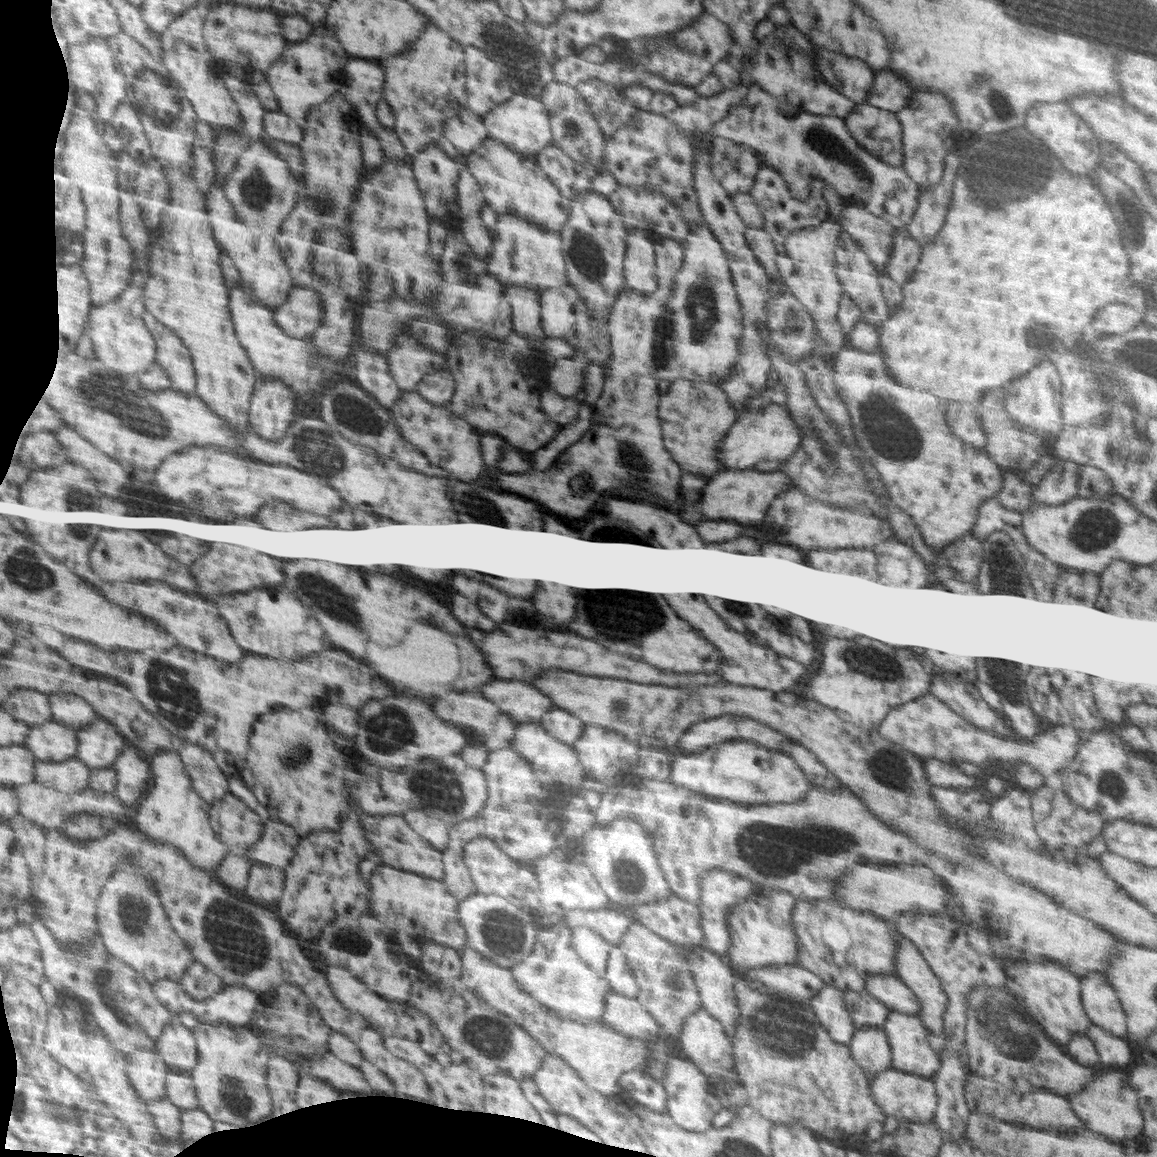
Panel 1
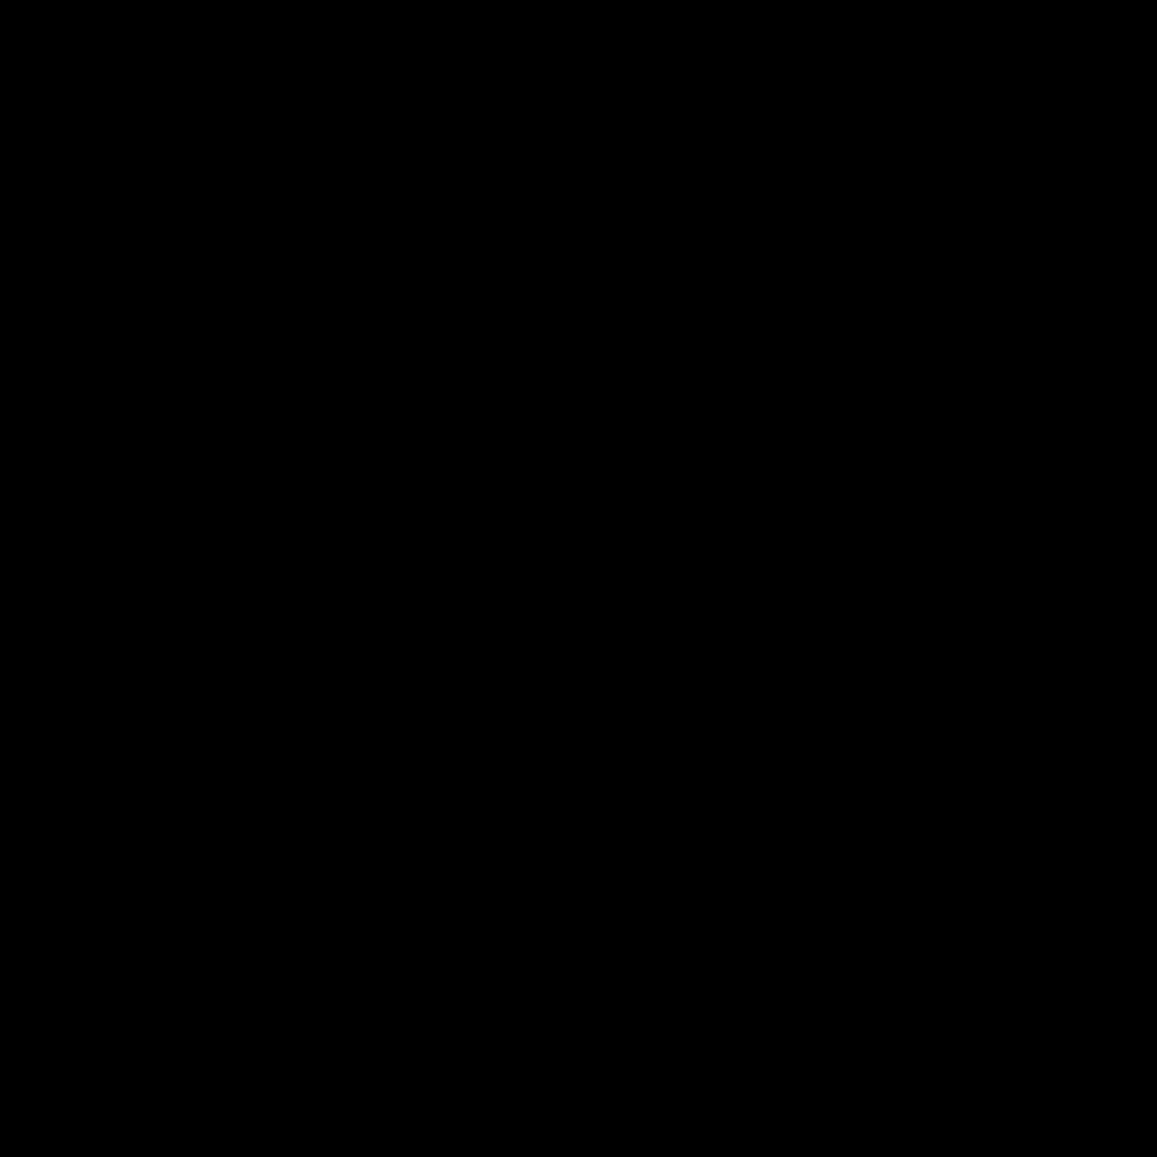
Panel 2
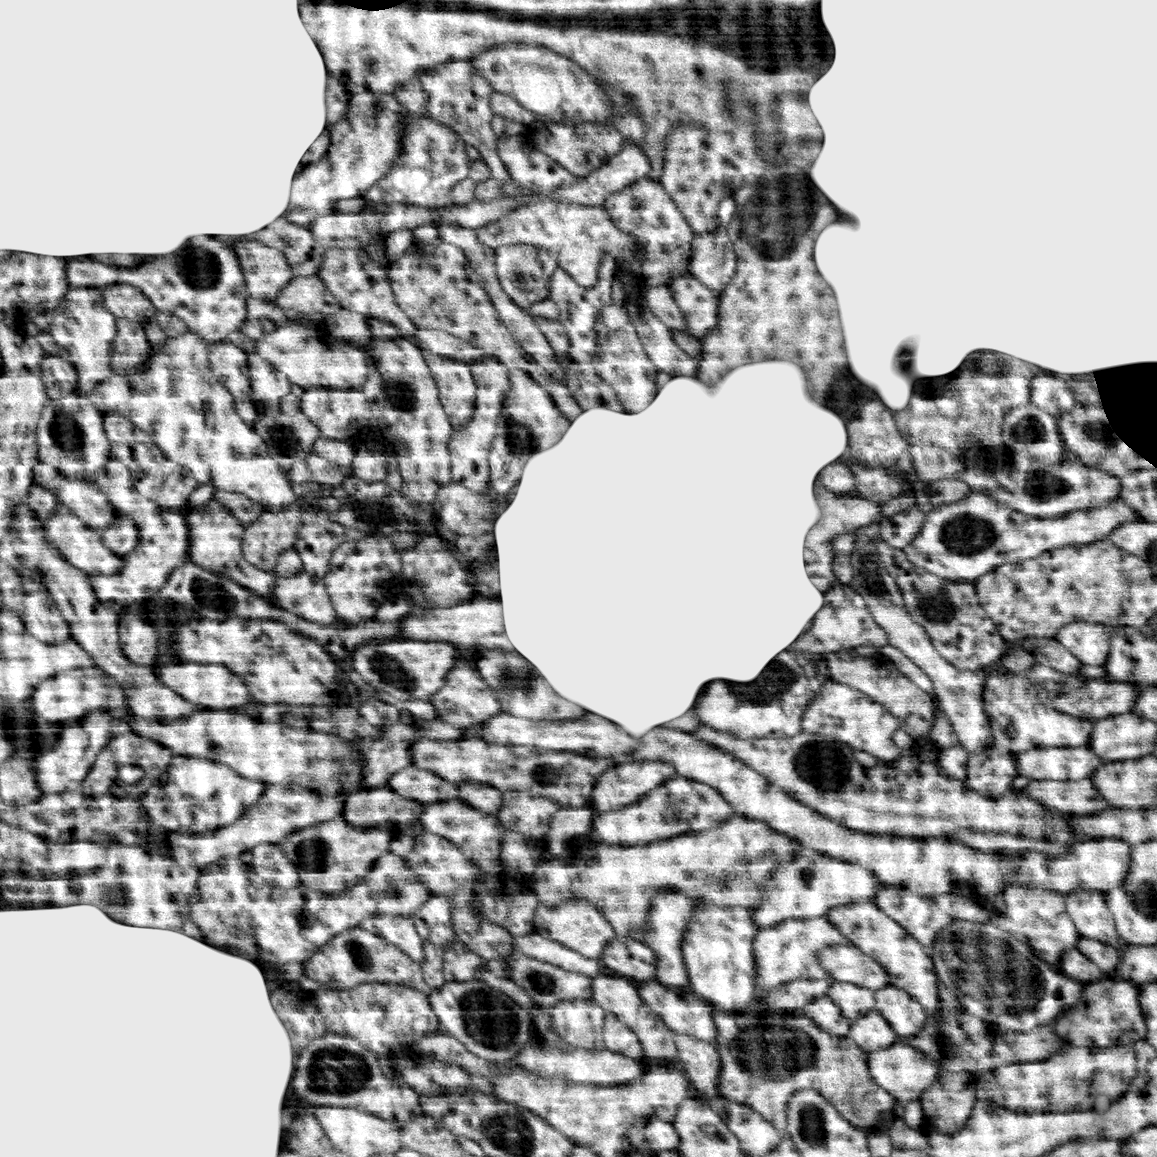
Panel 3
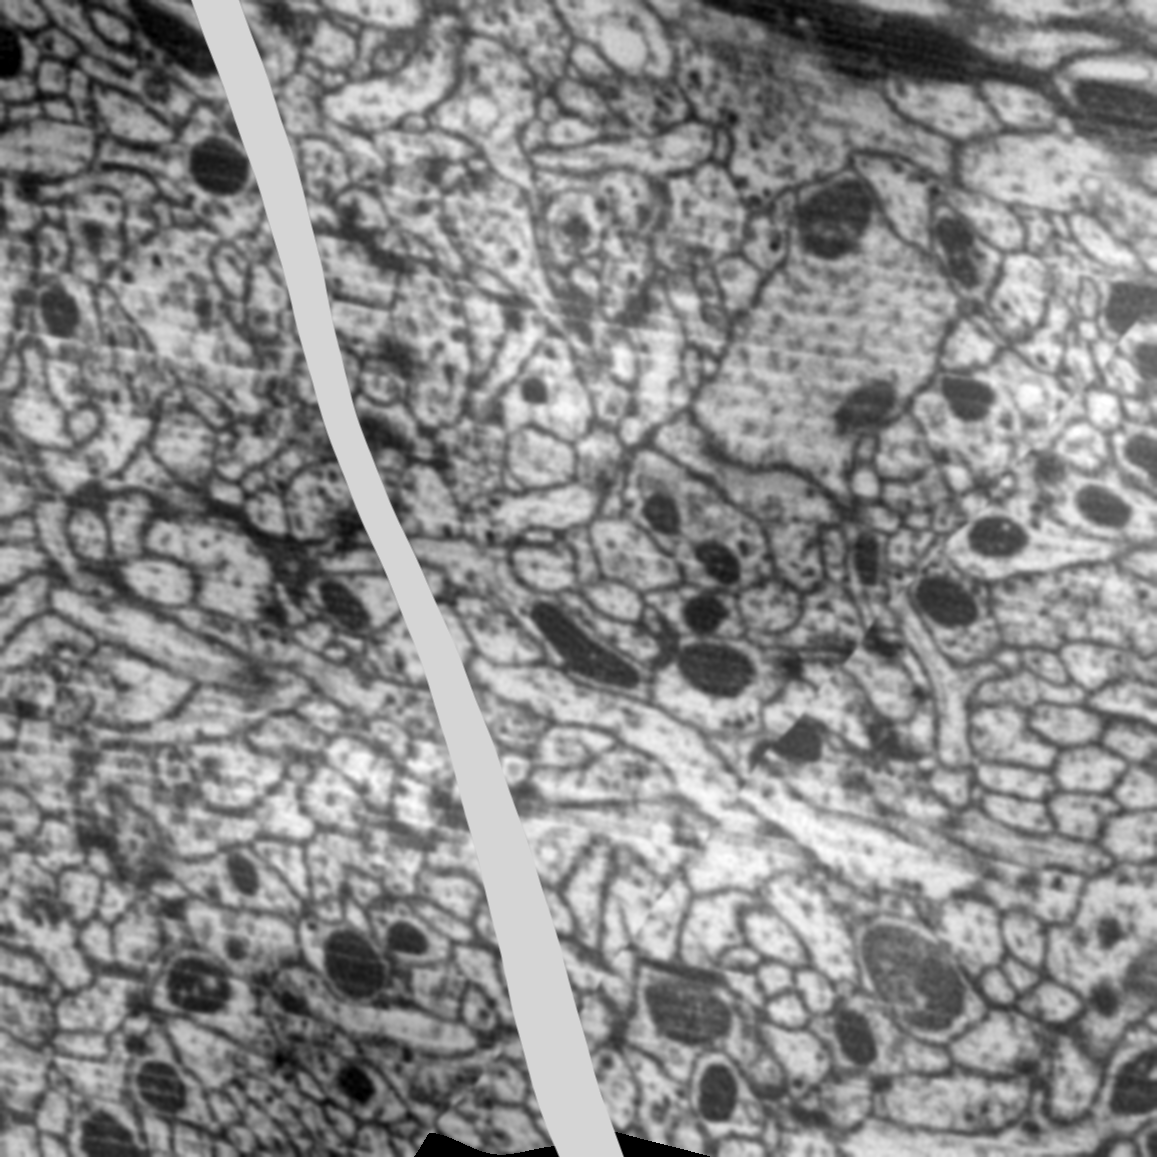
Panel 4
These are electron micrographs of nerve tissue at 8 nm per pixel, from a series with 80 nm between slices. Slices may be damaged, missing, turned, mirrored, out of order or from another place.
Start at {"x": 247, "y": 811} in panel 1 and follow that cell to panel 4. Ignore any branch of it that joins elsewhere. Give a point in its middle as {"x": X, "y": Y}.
{"x": 81, "y": 890}

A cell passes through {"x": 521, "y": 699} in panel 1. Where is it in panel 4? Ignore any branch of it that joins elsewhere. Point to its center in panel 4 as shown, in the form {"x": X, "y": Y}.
{"x": 325, "y": 715}

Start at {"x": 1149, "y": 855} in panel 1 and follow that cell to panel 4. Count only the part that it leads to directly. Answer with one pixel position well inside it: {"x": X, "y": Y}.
{"x": 1035, "y": 785}

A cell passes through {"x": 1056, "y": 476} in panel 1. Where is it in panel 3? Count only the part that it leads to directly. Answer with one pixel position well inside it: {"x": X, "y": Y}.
{"x": 898, "y": 531}

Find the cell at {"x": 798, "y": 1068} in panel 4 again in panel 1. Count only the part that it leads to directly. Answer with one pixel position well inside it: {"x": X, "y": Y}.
{"x": 901, "y": 1095}

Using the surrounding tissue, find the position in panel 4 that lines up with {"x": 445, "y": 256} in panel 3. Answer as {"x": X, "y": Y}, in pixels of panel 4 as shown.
{"x": 500, "y": 192}

